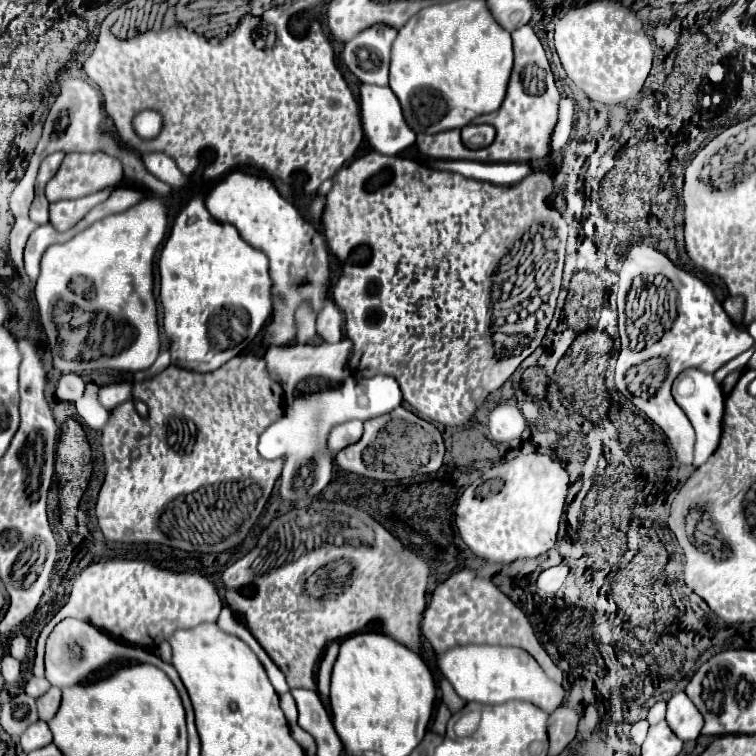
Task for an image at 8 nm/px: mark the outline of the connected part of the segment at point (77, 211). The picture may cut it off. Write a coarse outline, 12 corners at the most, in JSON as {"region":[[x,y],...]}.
{"region":[[120,185],[50,205],[50,223],[58,231],[74,227],[94,205]]}

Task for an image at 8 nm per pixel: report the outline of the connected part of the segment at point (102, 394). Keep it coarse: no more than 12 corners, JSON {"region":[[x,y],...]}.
{"region":[[112,383],[98,389],[108,411],[130,399],[130,383]]}

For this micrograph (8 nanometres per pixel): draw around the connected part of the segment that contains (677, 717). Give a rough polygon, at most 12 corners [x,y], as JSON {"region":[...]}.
{"region":[[684,691],[668,701],[666,721],[682,741],[698,739],[704,719]]}

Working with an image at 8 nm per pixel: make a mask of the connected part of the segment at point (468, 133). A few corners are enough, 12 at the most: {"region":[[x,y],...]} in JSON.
{"region":[[466,125],[462,143],[482,149],[494,141],[492,125]]}

